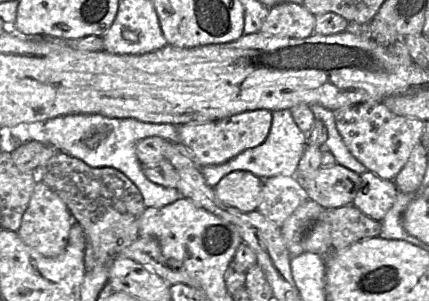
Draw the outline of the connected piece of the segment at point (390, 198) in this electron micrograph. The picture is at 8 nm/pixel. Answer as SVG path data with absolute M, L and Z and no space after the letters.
M367 170L361 174L361 185L353 204L368 217L381 221L392 207L397 191L393 180L382 179Z

